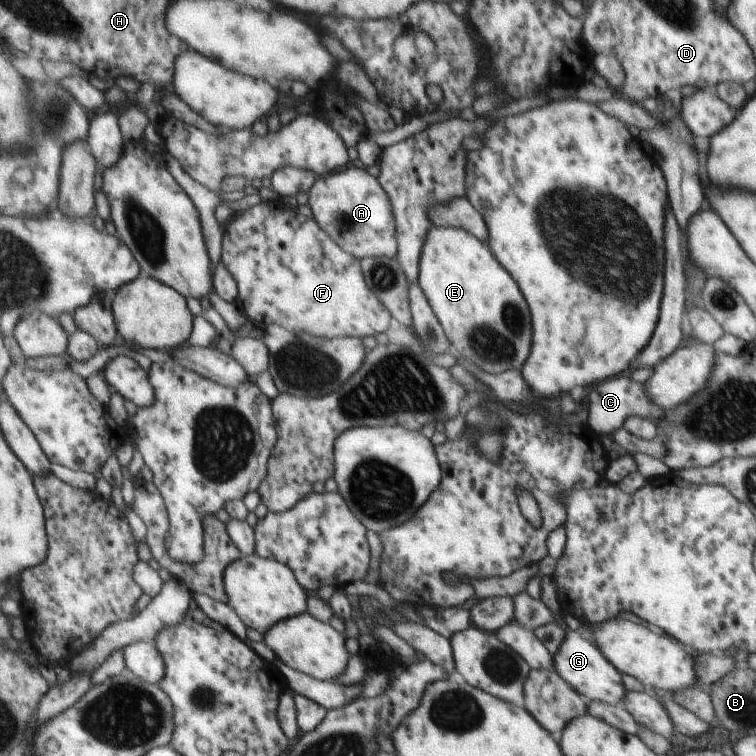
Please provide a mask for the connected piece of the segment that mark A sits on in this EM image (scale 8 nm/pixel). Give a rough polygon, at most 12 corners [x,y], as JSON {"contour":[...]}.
{"contour":[[348,165],[308,190],[315,224],[356,259],[397,254],[391,200]]}

